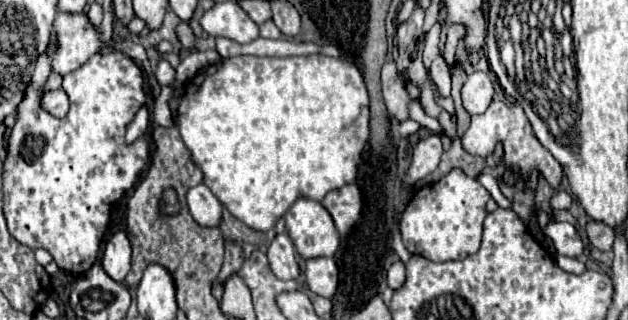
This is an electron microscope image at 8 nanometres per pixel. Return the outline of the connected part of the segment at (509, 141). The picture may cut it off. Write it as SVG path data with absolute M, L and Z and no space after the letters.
M493 102L485 114L481 116L473 116L471 118L471 126L467 128L467 132L461 136L461 144L463 150L473 154L473 156L481 156L487 158L493 154L497 142L503 144L505 150L505 166L511 168L513 172L517 172L521 178L529 178L531 172L539 172L553 190L557 190L561 186L563 180L563 168L561 164L539 144L539 140L533 134L533 128L523 112L523 108L519 104L503 104L503 102Z

